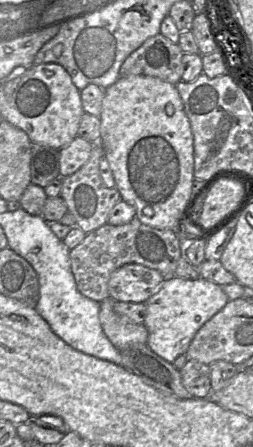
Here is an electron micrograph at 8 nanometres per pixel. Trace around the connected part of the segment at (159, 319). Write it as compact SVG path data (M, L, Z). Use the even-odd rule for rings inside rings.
M177 276L165 277L165 280L156 292L145 302L147 314L144 325L148 331L147 344L152 351L173 363L175 359L185 354L192 339L201 326L220 311L229 301L222 287L202 277L198 279L183 279Z

